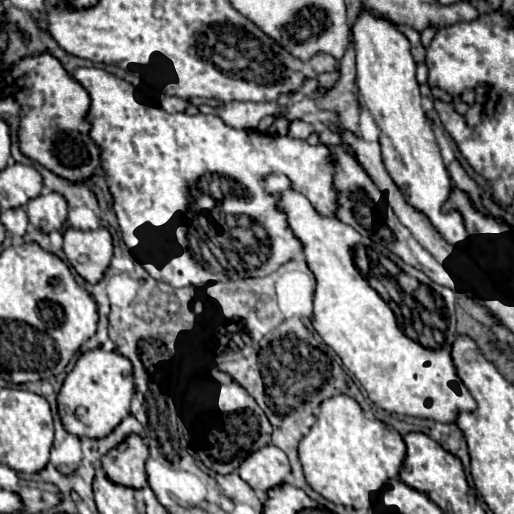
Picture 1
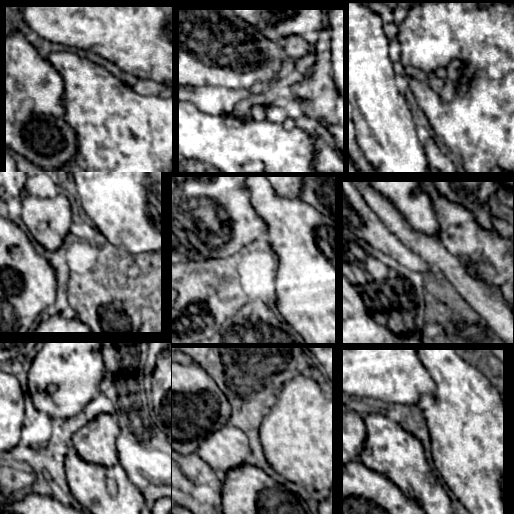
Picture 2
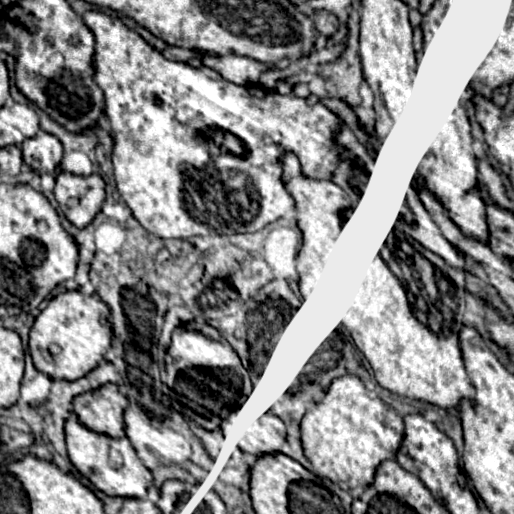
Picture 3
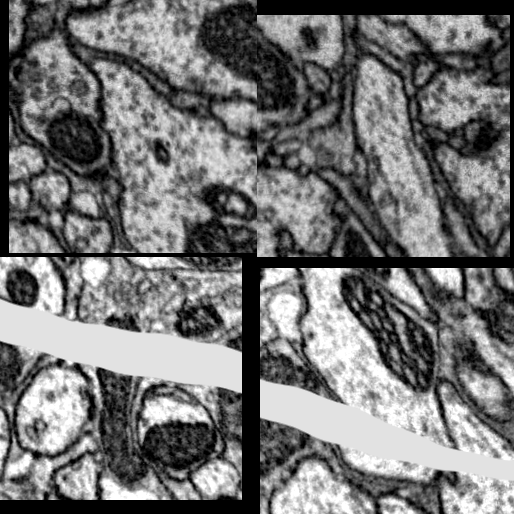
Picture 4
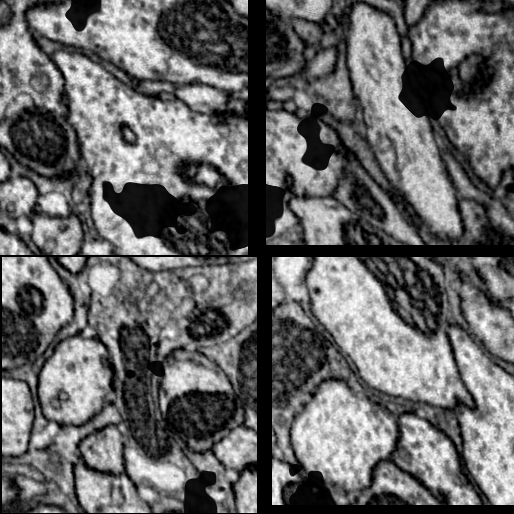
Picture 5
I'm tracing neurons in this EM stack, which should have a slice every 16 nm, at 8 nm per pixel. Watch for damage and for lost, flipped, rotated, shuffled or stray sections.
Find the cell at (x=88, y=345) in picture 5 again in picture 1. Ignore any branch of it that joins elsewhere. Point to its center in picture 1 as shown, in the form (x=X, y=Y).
(x=97, y=395)

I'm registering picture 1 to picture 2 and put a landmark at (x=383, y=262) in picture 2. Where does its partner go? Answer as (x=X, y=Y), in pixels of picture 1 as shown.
(x=415, y=277)

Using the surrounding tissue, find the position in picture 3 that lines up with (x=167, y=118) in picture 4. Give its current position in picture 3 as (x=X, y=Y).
(x=162, y=70)

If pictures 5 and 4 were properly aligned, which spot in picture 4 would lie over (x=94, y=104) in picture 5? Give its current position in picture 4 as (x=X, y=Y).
(x=130, y=114)

